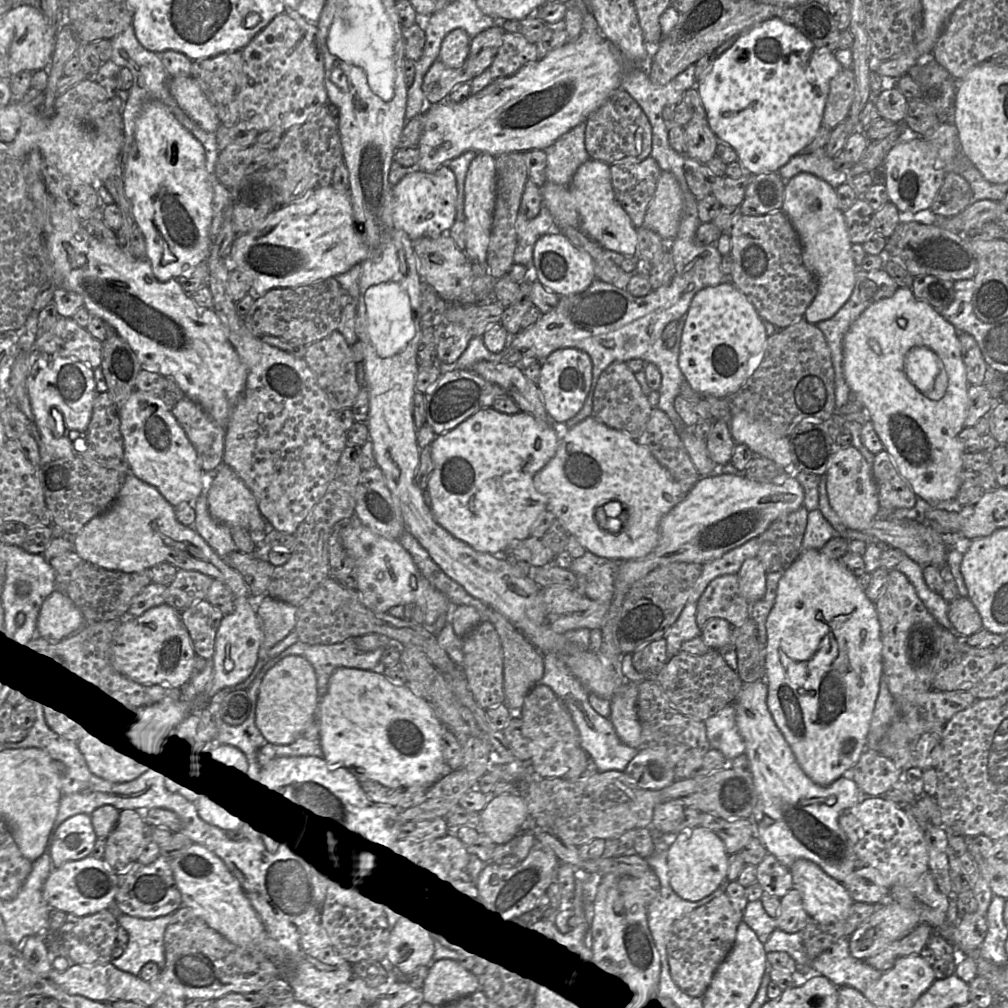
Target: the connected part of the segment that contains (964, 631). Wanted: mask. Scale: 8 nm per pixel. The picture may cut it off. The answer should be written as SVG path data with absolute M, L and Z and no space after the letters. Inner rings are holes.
M959 596L949 603L948 618L960 636L970 636L983 629L979 612L966 597Z

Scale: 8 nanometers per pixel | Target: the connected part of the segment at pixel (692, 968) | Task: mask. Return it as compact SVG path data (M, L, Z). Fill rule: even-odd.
M726 893L689 912L672 925L667 944L671 979L678 989L693 1000L701 1000L714 973L731 951L743 912L733 906Z

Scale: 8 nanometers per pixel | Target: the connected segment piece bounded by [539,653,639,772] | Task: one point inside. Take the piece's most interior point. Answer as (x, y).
(598, 738)

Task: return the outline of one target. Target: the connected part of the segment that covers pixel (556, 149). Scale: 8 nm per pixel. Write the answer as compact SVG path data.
M584 121L544 149L547 155L547 181L570 186L577 169L590 159L585 148L585 129Z

